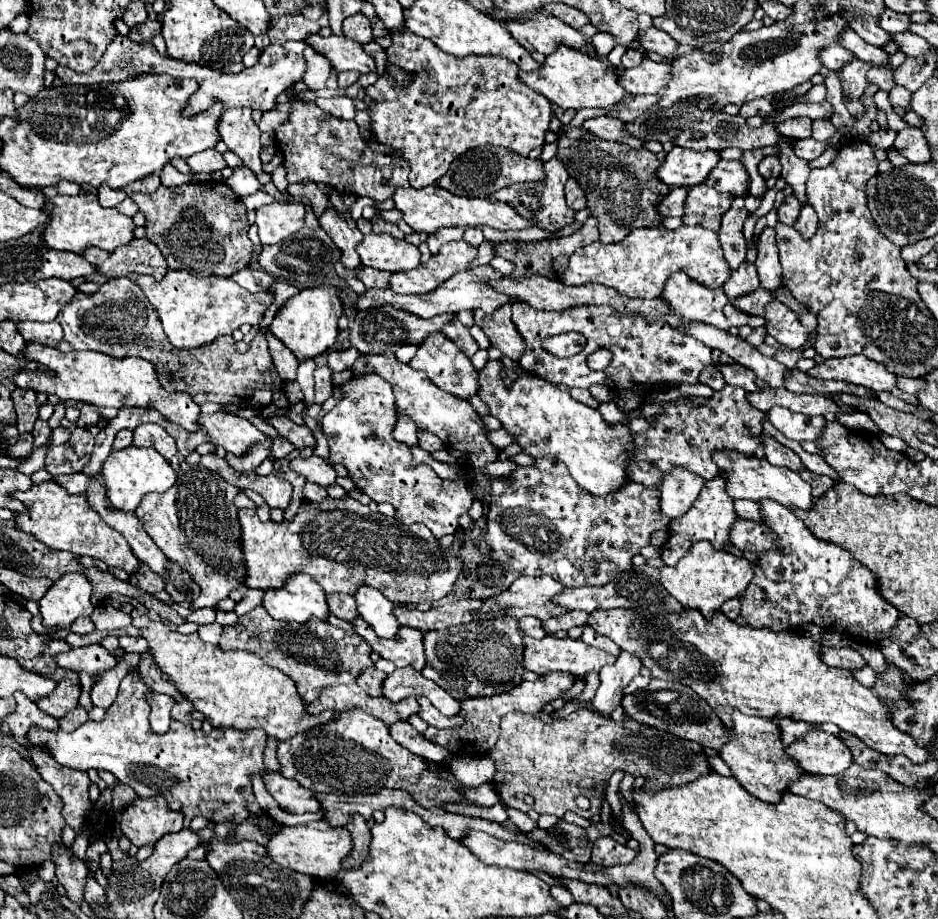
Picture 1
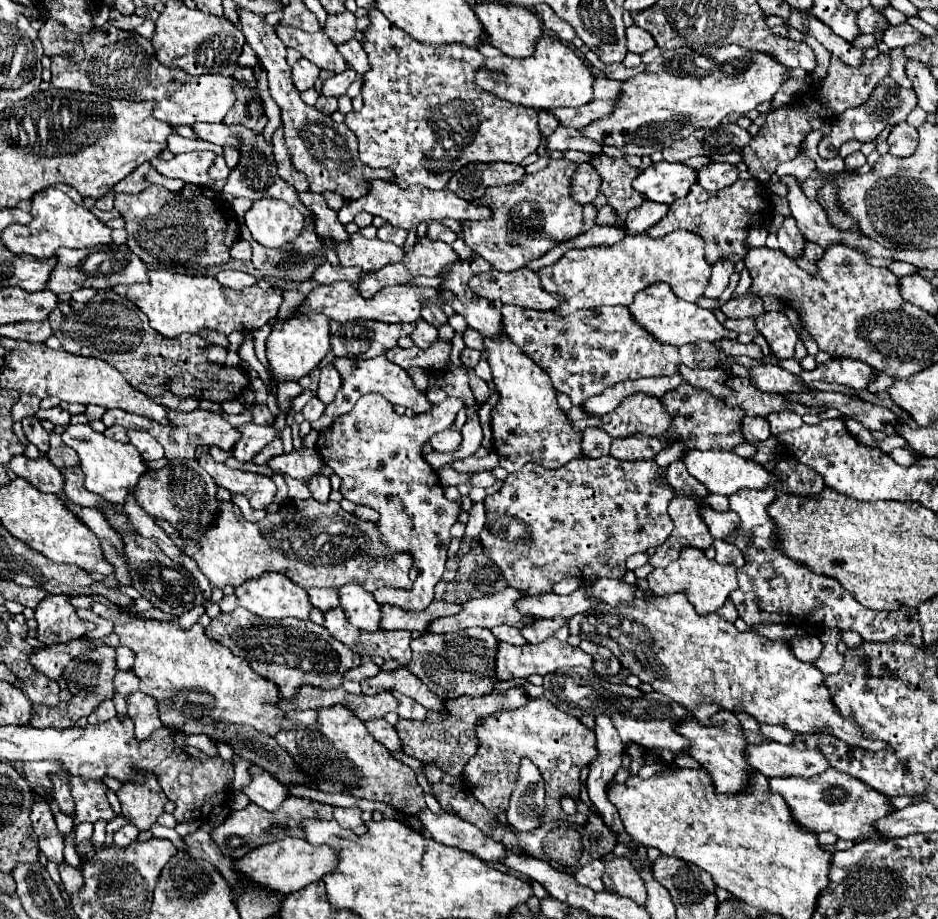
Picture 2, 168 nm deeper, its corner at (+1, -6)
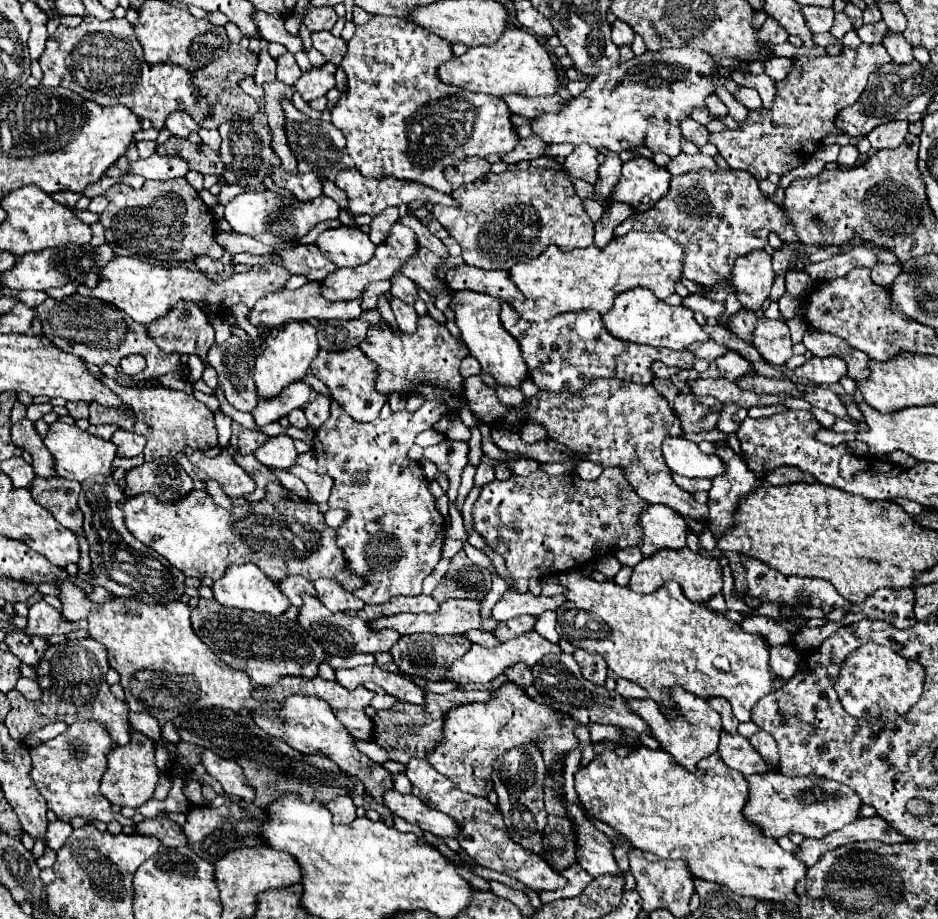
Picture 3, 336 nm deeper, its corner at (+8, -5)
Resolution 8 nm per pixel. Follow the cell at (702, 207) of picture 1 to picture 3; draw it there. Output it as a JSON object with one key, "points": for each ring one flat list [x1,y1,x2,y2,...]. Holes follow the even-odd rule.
{"points":[[698,170,674,176,668,194,652,210,630,216,614,232,616,236,624,236,630,230,660,230,684,244,686,260,682,276,704,288,730,280,734,260,752,248,764,248,770,232,776,232,786,242,798,242,796,230,784,222,782,206,764,196,758,180,746,170,718,170,714,174]]}

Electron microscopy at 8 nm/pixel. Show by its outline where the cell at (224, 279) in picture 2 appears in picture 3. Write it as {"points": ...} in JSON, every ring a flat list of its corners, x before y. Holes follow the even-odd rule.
{"points":[[200,256,196,260,196,266,198,266,200,272,210,274,210,276,216,276,216,278,220,278,222,272,224,272,224,264,220,260,212,260,212,258,206,258,206,256]]}

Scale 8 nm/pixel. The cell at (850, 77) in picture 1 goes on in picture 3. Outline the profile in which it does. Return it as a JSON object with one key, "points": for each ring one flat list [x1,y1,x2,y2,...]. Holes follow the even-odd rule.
{"points":[[862,44,860,48,844,46,838,56,796,56,792,58,792,72,782,82,776,82,778,94,772,108,750,112,746,120,748,124,740,124,738,132,712,132,710,142,718,148,720,156,726,162,732,162,732,168,748,170,758,180,768,178,768,174,772,172,782,176,784,172,804,164,808,156,820,148,820,140,824,134,840,134,840,130,834,126,836,114,842,108,854,104,856,98,860,98,860,94,864,92,868,76,890,60,892,58,888,58,888,52,880,44],[756,162,760,164,756,166]]}

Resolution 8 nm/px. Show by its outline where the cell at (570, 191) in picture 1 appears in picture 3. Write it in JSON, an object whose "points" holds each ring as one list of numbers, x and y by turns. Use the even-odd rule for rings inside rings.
{"points":[[576,146,576,150,566,158,564,162,564,168,570,176,574,178,580,178,588,184,594,184,596,178,598,178,598,150,592,148,592,146]]}

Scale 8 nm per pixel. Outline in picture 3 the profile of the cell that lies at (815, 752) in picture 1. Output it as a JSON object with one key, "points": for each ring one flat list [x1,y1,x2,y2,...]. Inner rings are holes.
{"points":[[728,732,720,734,718,754,730,768,740,770,744,776,768,774,770,770,776,770,774,766,760,762,760,754,756,754,756,750,752,750,752,744,748,742,748,738,744,738,740,734,734,734,734,736]]}

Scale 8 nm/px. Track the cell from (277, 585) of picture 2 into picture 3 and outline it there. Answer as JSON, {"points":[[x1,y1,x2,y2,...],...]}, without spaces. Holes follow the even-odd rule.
{"points":[[254,564,230,566,226,570,226,574,212,584,212,590,214,590,216,602,220,602,222,606,232,606,232,608,240,608,240,610,280,616,292,606,292,602,288,602,288,598,284,598,284,594,280,594,278,584,272,582,270,578,266,578,266,574,262,570,258,570,258,566,254,566]]}

